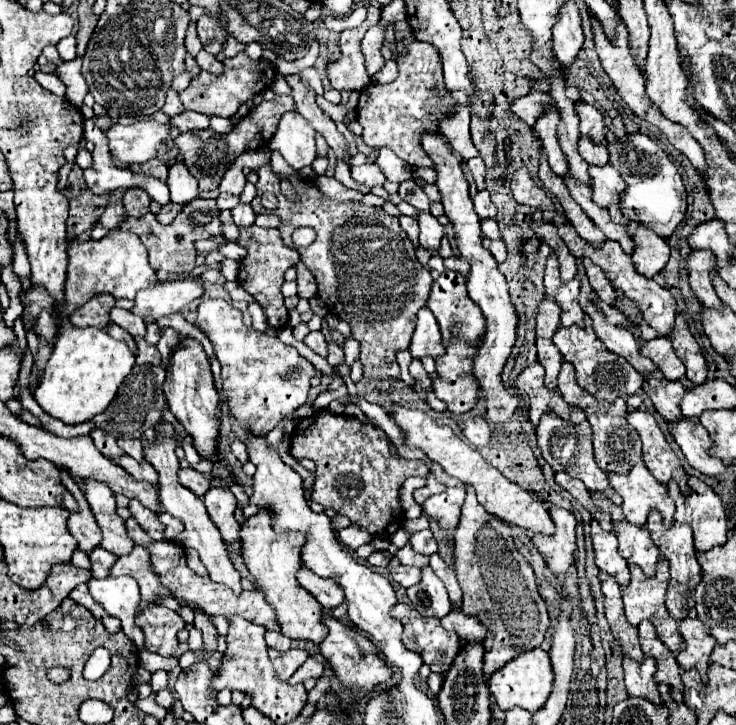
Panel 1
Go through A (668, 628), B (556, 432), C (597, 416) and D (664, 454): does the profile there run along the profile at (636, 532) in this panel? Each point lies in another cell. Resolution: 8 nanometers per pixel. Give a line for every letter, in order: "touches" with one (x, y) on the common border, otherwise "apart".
A: touches (643, 570)
B: touches (607, 497)
C: apart
D: apart

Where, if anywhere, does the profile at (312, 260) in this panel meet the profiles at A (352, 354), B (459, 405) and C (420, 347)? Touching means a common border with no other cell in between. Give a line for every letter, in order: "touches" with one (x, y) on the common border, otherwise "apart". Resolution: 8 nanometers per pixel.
A: touches (359, 345)
B: touches (429, 291)
C: touches (414, 326)

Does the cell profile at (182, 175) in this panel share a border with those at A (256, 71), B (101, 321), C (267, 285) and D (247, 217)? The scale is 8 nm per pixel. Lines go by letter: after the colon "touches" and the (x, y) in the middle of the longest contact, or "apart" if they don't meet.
A: apart
B: apart
C: apart
D: apart

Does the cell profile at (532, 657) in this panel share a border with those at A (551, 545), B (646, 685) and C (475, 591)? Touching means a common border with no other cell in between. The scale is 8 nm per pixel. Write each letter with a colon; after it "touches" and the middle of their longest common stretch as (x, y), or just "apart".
A: apart
B: apart
C: touches (511, 660)

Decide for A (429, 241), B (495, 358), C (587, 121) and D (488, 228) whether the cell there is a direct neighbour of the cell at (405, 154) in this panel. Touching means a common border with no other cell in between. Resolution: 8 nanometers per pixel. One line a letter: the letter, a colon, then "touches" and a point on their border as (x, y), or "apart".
A: apart
B: touches (424, 149)
C: apart
D: apart

